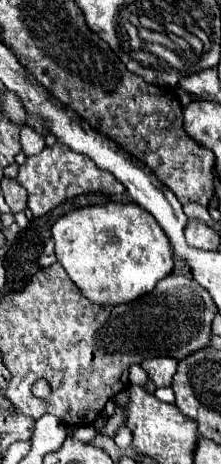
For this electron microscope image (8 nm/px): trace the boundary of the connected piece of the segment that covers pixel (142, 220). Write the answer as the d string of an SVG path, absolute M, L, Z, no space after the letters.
M106 203L82 207L60 217L52 227L56 257L78 285L84 297L94 303L130 303L172 273L174 255L168 237L156 219L136 203Z

